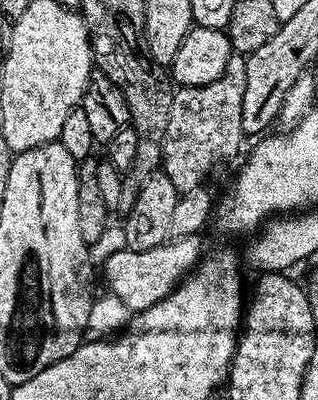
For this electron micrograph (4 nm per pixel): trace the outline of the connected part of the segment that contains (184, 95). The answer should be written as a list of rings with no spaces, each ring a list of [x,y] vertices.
[[[233,56],[227,71],[215,83],[181,87],[174,92],[171,115],[167,115],[167,135],[161,141],[163,171],[175,183],[178,194],[202,188],[209,172],[220,161],[233,157],[241,149],[243,131],[243,91],[247,87],[245,57]]]

